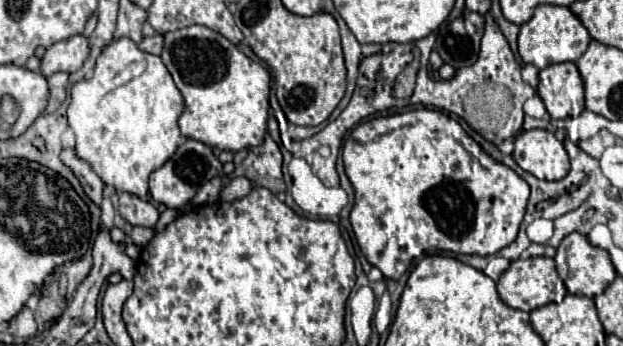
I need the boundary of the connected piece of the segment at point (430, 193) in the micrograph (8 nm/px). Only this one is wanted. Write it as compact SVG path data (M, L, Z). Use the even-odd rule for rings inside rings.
M417 108L417 110L409 110L409 112L401 112L401 114L391 114L391 116L379 116L367 122L361 122L355 130L351 130L351 134L347 136L345 144L343 144L343 162L345 162L345 174L353 184L355 190L355 204L351 210L351 226L357 238L357 244L363 252L363 256L367 258L369 264L373 264L375 268L379 268L383 272L385 278L389 280L399 280L409 264L419 258L423 252L427 250L447 250L447 252L461 252L461 254L477 254L477 256L491 256L497 254L501 248L509 246L521 226L521 220L525 216L525 204L529 200L529 186L523 178L519 178L511 168L507 168L505 164L493 160L463 128L461 124L443 114L441 110L433 110L433 108Z

